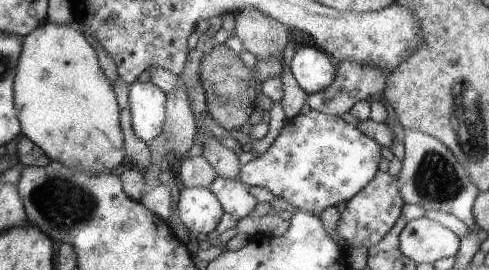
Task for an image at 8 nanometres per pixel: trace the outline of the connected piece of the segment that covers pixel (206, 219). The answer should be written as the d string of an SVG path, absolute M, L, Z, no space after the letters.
M181 187L176 209L183 225L195 236L199 233L207 235L213 231L224 213L216 195L202 187Z

